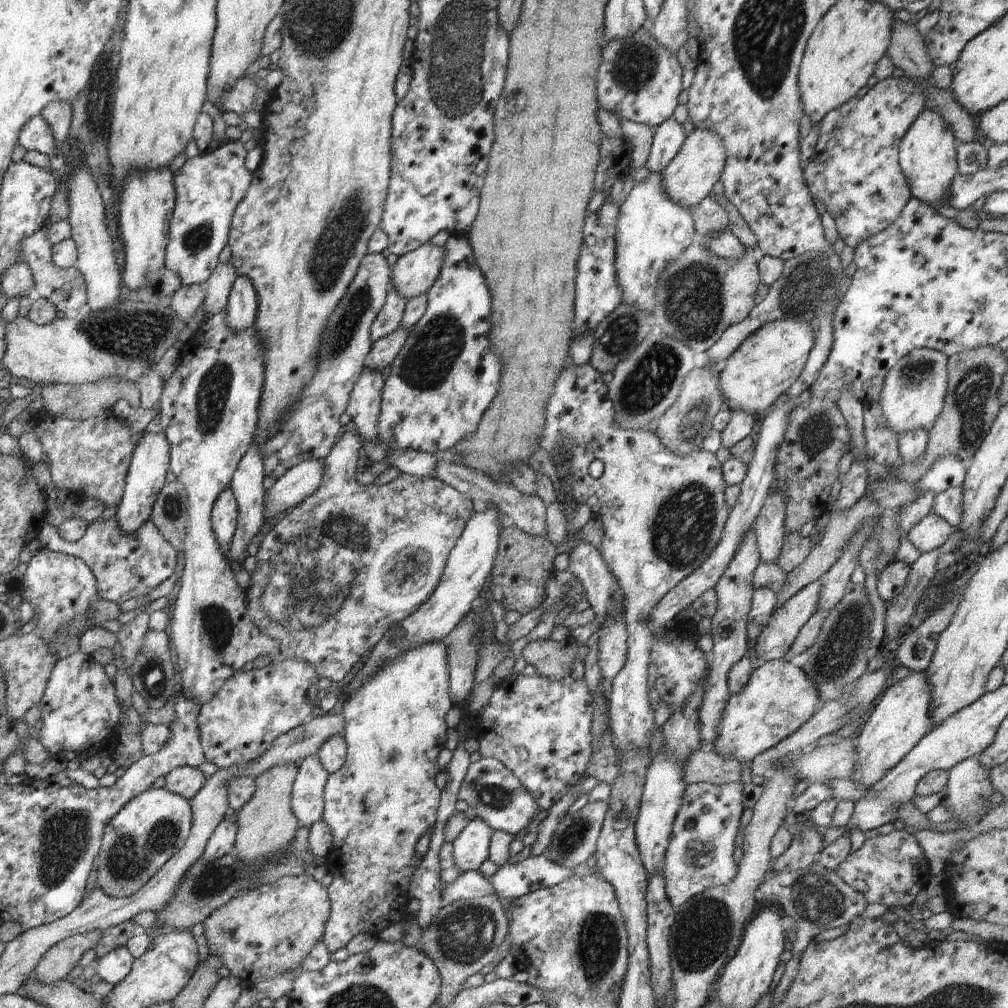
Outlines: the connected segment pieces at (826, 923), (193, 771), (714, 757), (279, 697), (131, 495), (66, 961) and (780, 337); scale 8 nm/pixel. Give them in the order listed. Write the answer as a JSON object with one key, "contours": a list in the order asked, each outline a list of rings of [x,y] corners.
{"contours":[[[[818,862],[801,870],[783,872],[768,870],[766,880],[760,882],[754,896],[756,902],[760,898],[776,902],[782,909],[788,911],[790,918],[794,920],[796,940],[792,944],[793,958],[802,956],[814,938],[825,930],[853,924],[867,904],[860,892],[850,888],[844,880],[840,879],[840,876],[826,870]]],[[[180,766],[165,777],[163,788],[190,801],[205,786],[207,778],[198,768]]],[[[714,750],[692,752],[684,760],[684,782],[686,785],[696,783],[713,783],[724,785],[741,782],[742,766],[739,761],[720,756]]],[[[281,653],[264,668],[252,668],[248,672],[241,669],[234,672],[224,682],[220,692],[216,692],[216,696],[208,704],[202,706],[196,718],[205,760],[215,764],[219,769],[248,766],[250,760],[256,760],[258,756],[262,756],[276,742],[278,736],[287,734],[312,718],[318,700],[319,691],[316,688],[318,680],[316,670],[306,660],[288,658],[288,656],[282,656]]],[[[144,431],[144,436],[138,440],[128,466],[126,483],[120,505],[116,510],[116,519],[120,530],[136,532],[146,520],[151,519],[152,506],[165,486],[166,475],[170,463],[170,444],[164,432],[152,433]]],[[[90,930],[54,944],[34,968],[35,978],[44,984],[52,984],[56,980],[69,977],[70,971],[79,965],[78,962],[84,954],[98,946],[100,938],[102,931]]],[[[785,317],[783,320],[774,320],[758,328],[750,334],[741,346],[727,359],[726,365],[720,374],[720,392],[725,399],[725,408],[732,410],[744,410],[748,414],[763,415],[776,405],[778,398],[785,394],[798,376],[802,374],[806,365],[808,354],[814,347],[815,339],[812,330],[814,327],[810,322],[798,320],[798,317]]]]}

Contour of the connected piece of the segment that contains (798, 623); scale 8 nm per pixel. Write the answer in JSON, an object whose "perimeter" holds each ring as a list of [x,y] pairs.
{"perimeter":[[[818,578],[815,582],[808,584],[802,588],[796,596],[792,596],[786,604],[782,604],[769,619],[763,632],[757,637],[757,641],[753,643],[756,648],[756,664],[770,662],[770,660],[784,659],[786,652],[790,650],[794,640],[798,637],[800,630],[810,621],[810,618],[818,611],[818,600],[820,600],[820,590],[822,590],[822,578]]]}

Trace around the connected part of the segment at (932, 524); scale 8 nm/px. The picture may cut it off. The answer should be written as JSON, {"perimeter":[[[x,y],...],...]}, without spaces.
{"perimeter":[[[931,513],[928,516],[924,516],[920,522],[916,522],[910,528],[906,539],[921,554],[927,554],[932,550],[936,550],[936,548],[940,548],[955,530],[946,520]]]}

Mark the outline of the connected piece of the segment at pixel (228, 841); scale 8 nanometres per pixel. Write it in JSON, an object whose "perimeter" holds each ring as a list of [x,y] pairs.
{"perimeter":[[[228,813],[224,820],[218,824],[216,830],[212,832],[201,858],[212,861],[231,854],[236,836],[237,819],[232,813]]]}

